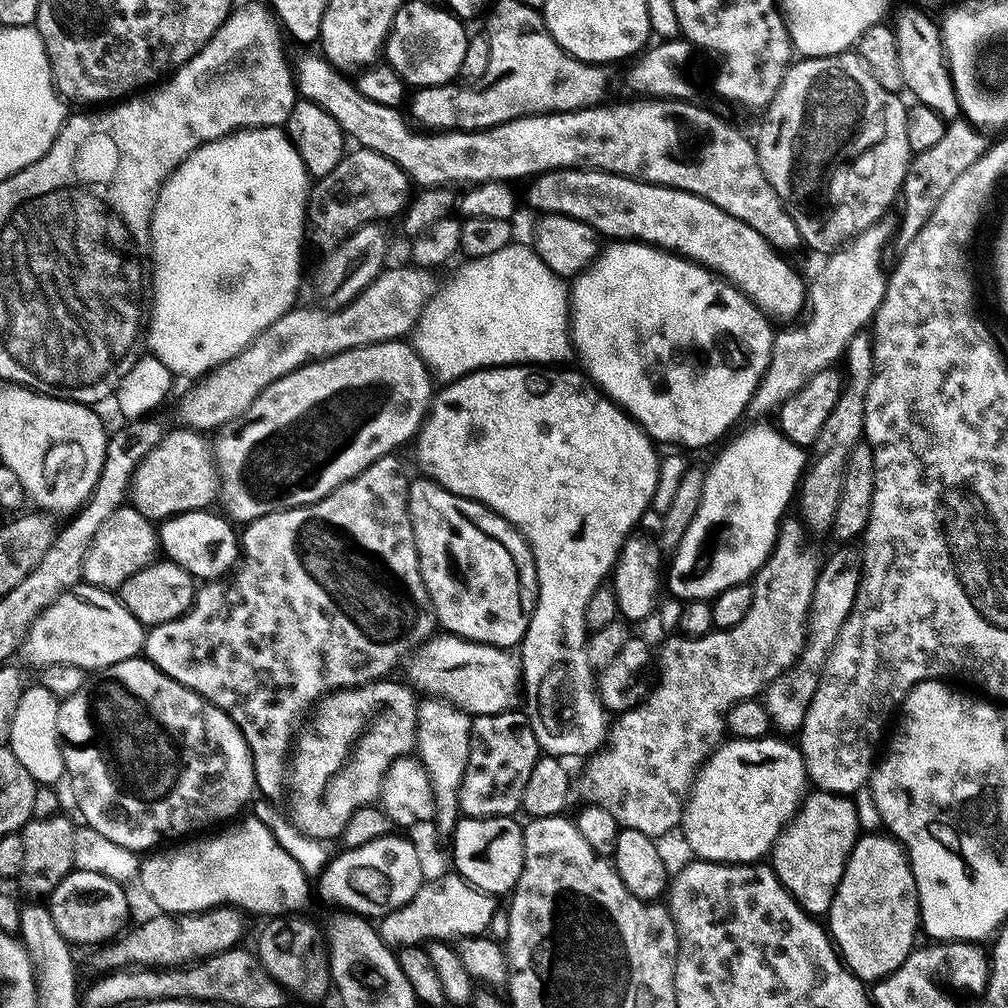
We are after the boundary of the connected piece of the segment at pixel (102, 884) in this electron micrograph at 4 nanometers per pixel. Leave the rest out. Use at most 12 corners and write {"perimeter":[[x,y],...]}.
{"perimeter":[[75,869],[48,899],[71,945],[105,945],[125,931],[121,881]]}

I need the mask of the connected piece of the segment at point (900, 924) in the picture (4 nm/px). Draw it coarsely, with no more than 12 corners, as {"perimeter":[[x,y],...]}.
{"perimeter":[[899,842],[856,844],[828,915],[866,984],[900,970],[922,928]]}

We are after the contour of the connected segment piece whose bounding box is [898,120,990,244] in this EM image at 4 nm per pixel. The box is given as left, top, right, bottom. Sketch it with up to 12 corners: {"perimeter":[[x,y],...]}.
{"perimeter":[[956,120],[913,159],[898,234],[916,240],[947,191],[987,153]]}

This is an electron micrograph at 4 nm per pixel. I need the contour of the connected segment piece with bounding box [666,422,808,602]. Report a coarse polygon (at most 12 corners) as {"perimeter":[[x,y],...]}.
{"perimeter":[[751,425],[707,469],[666,572],[683,602],[751,583],[808,454]]}

